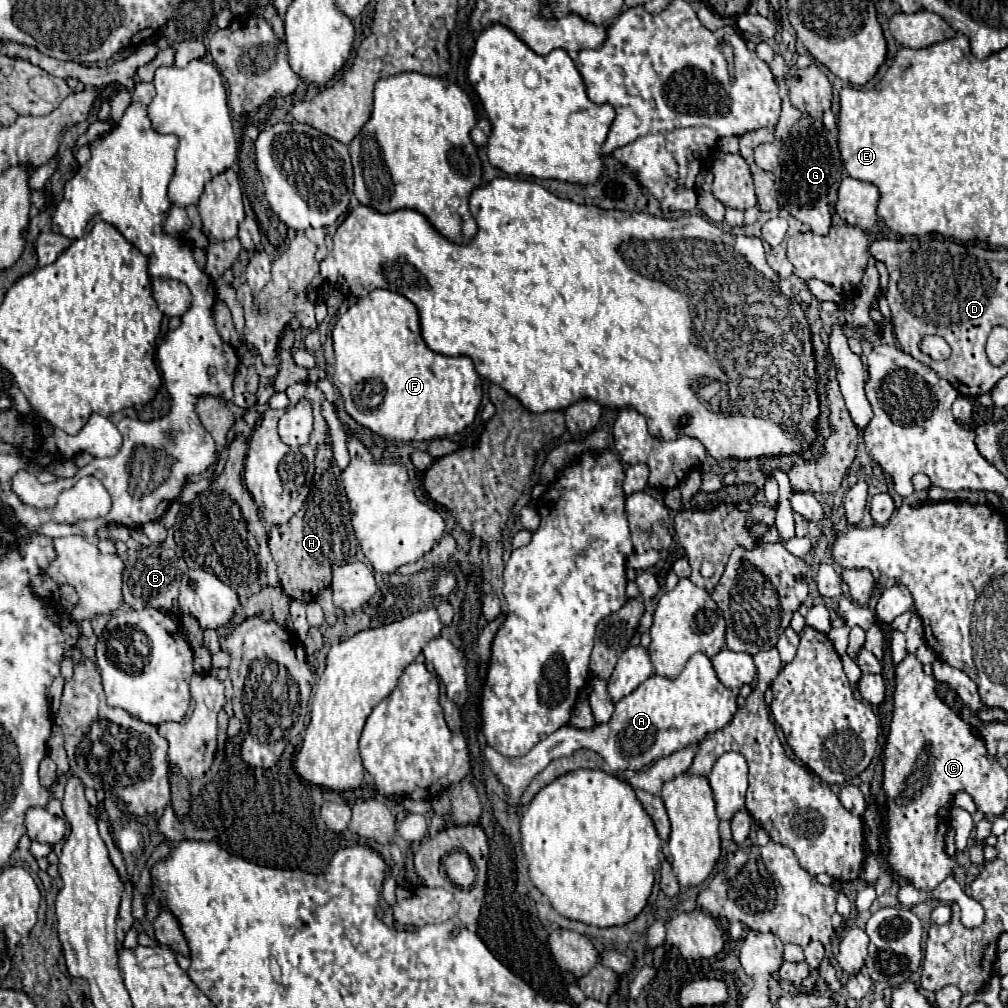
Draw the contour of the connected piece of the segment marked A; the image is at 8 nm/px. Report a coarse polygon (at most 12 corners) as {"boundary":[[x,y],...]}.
{"boundary":[[695,653],[651,675],[607,725],[561,727],[521,757],[485,757],[513,807],[575,749],[611,773],[655,763],[721,729],[737,697]]}

